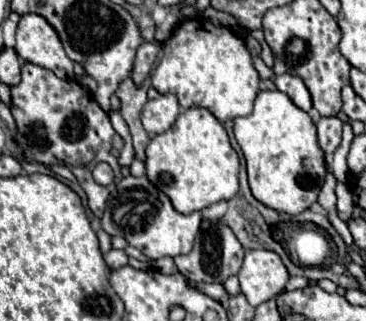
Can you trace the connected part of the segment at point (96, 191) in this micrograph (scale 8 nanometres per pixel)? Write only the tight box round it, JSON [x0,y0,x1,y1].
[75,175,111,217]

